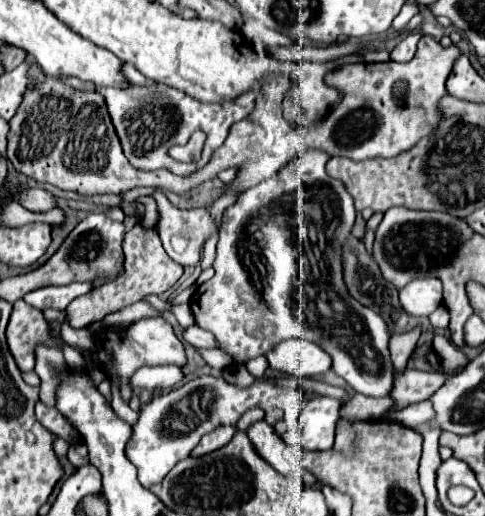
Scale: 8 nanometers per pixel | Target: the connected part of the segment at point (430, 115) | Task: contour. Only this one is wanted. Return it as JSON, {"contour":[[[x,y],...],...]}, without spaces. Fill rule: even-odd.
{"contour":[[[421,36],[417,52],[409,62],[393,62],[393,60],[379,62],[379,64],[357,62],[357,64],[345,64],[339,68],[339,72],[327,74],[327,78],[323,80],[341,92],[341,102],[337,102],[337,106],[331,108],[327,118],[307,128],[289,124],[285,156],[249,164],[247,168],[239,170],[237,178],[227,188],[243,192],[245,188],[255,186],[257,182],[271,178],[273,174],[277,174],[281,166],[293,160],[301,148],[307,148],[307,146],[325,150],[331,156],[347,156],[351,160],[365,160],[365,158],[377,158],[377,156],[391,158],[409,150],[423,136],[427,136],[435,126],[439,126],[441,116],[439,116],[437,104],[441,96],[447,94],[445,80],[453,68],[453,62],[459,58],[459,54],[461,50],[457,46],[443,48],[431,36]],[[397,80],[407,80],[409,84],[405,108],[401,108],[391,94],[391,86]]]}

